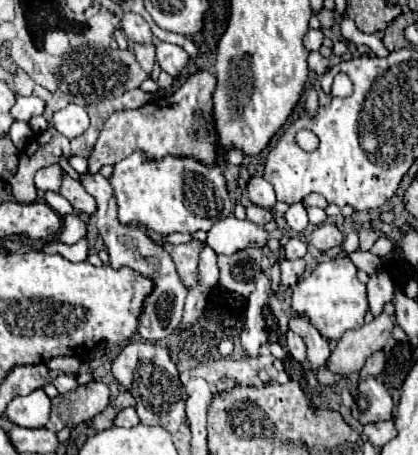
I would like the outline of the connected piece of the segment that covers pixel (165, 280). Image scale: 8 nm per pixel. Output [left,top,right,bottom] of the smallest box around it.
[80,173,186,341]

